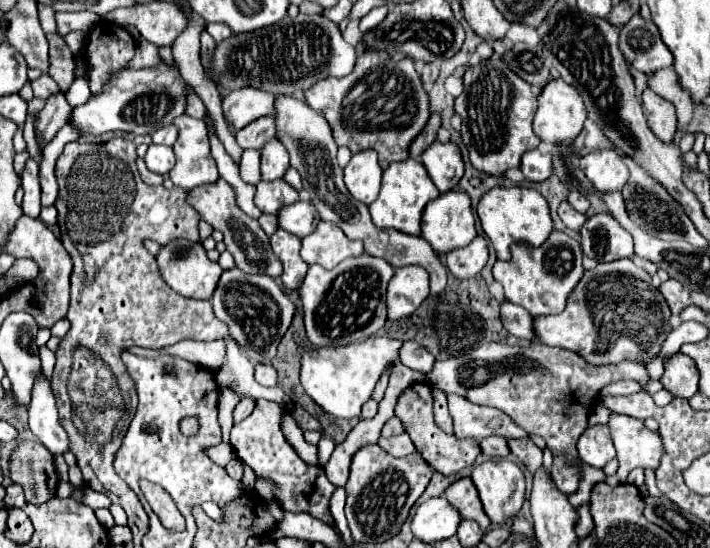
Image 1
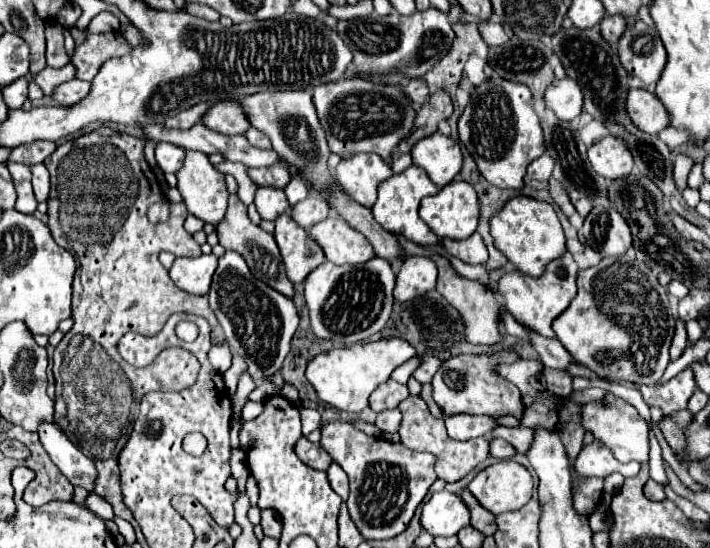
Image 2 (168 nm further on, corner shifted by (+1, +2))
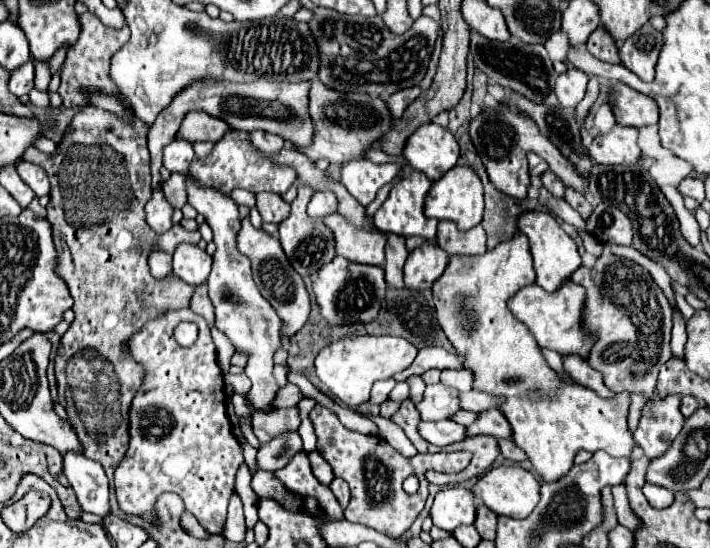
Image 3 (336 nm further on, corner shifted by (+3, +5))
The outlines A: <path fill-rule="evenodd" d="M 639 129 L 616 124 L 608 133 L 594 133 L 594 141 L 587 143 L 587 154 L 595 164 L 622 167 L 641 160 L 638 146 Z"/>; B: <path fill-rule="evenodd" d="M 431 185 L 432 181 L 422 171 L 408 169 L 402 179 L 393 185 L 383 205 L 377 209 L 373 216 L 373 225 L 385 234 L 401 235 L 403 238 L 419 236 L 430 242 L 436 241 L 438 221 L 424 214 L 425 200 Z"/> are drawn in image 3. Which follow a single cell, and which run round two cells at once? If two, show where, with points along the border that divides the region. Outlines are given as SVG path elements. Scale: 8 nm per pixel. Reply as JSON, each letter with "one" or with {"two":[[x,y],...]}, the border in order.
{"A":"one","B":"one"}

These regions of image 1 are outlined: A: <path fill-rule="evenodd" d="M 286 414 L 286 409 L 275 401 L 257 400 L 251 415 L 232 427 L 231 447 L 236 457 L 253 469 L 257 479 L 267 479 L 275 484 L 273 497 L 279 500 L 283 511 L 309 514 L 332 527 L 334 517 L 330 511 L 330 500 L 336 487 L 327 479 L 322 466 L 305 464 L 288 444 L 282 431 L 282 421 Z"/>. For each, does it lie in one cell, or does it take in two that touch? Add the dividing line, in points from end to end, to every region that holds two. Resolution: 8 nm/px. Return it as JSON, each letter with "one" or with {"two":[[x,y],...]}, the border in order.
{"A":"one"}

